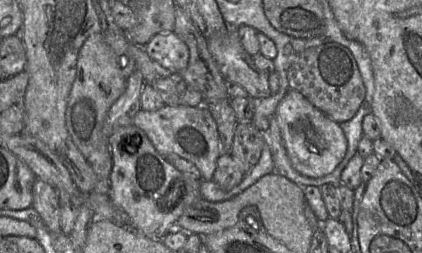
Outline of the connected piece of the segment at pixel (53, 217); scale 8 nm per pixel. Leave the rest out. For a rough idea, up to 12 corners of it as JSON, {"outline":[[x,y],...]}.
{"outline":[[37,179],[32,207],[46,227],[61,232],[56,189]]}

